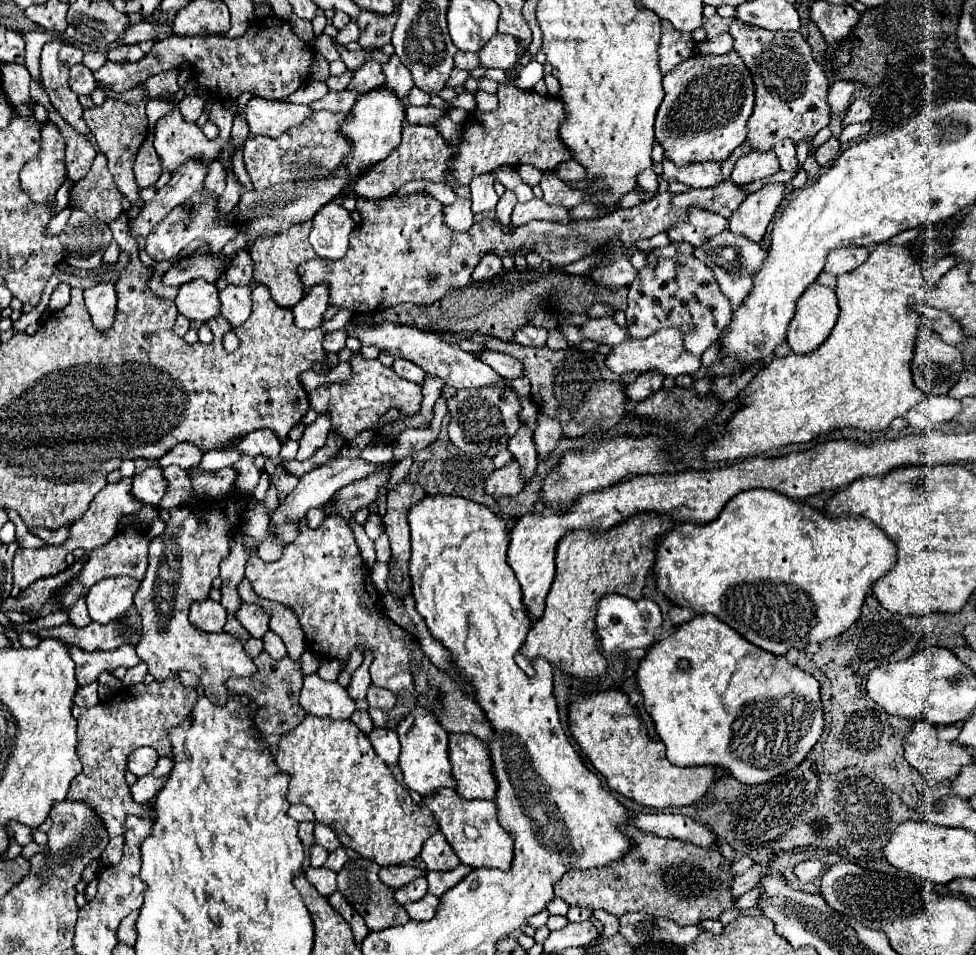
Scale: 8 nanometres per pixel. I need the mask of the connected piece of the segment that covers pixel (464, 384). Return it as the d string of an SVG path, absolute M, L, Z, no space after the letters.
M348 325L346 333L360 339L362 343L368 345L376 345L380 351L388 351L394 357L404 357L414 361L418 367L422 367L426 373L440 377L446 385L454 387L454 389L480 389L480 387L492 387L498 381L502 381L502 377L488 365L484 365L482 361L478 361L474 355L462 351L458 345L448 343L444 339L440 339L440 335L430 333L430 331L422 331L422 329L412 329L406 325Z

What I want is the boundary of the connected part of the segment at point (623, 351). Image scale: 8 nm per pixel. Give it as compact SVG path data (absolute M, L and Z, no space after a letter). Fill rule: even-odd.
M660 329L652 337L646 339L632 339L622 341L620 345L612 347L612 351L606 355L606 367L614 371L616 375L628 375L628 373L646 373L646 371L656 371L664 377L678 377L678 375L690 375L700 369L700 357L690 355L684 345L684 337L678 329Z

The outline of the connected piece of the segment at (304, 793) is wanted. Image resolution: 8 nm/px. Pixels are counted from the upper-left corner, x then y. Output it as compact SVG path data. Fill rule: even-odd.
M306 715L306 719L296 729L280 737L276 767L278 773L286 773L290 777L290 803L308 805L314 811L316 821L328 825L344 847L358 851L362 857L376 861L380 867L402 865L418 857L424 841L438 831L432 813L414 803L410 793L396 783L390 767L374 753L368 737L360 733L360 729L356 729L356 725L350 719L334 721L328 717Z

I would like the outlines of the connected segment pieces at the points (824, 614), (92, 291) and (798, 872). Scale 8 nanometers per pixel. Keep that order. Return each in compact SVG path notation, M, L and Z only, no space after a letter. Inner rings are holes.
M754 489L754 491L742 491L740 495L732 497L726 503L726 507L722 509L722 513L714 521L710 521L706 525L700 525L700 527L694 525L694 523L680 523L680 525L676 525L664 539L660 539L660 543L656 547L654 571L658 573L658 589L666 597L670 597L674 605L678 605L678 607L690 607L698 615L712 613L720 621L724 621L726 625L730 625L732 629L736 629L750 643L754 643L758 647L762 643L762 647L766 651L776 653L776 655L784 655L790 649L804 649L810 643L820 643L824 639L838 637L842 631L846 631L860 617L860 609L864 605L864 599L866 599L866 593L870 591L870 587L880 577L884 577L894 565L896 565L896 545L888 539L888 535L884 535L882 529L878 529L876 525L872 525L872 521L862 519L862 517L847 515L828 517L824 512L812 509L810 505L804 502L788 499L782 493L776 493L772 489L770 491L768 489Z
M98 283L84 291L86 309L92 317L92 323L96 329L106 331L114 323L116 315L116 291L114 283Z
M804 861L804 863L798 863L798 865L794 867L794 875L796 875L800 881L812 881L812 879L816 879L822 871L824 871L824 867L822 867L820 861Z

